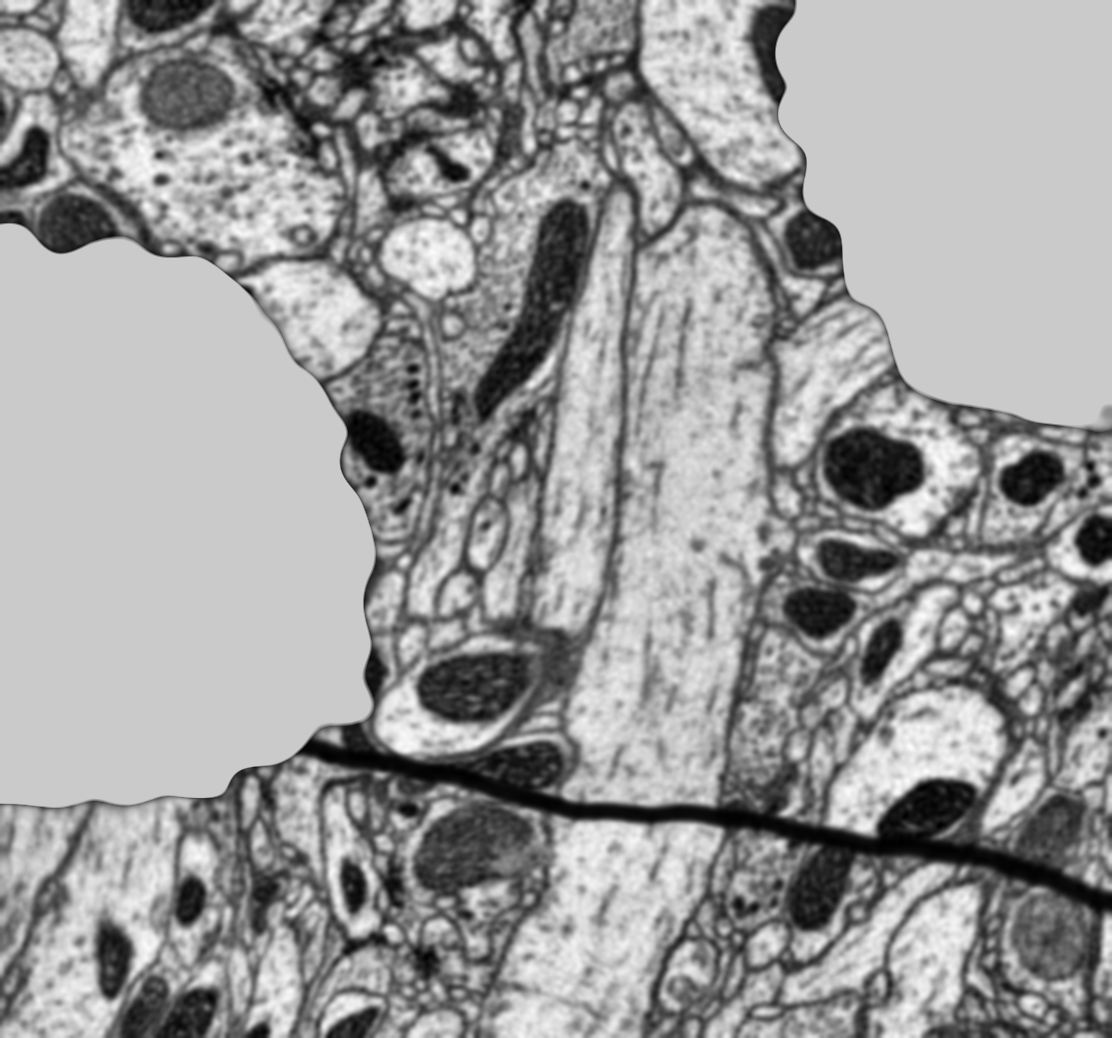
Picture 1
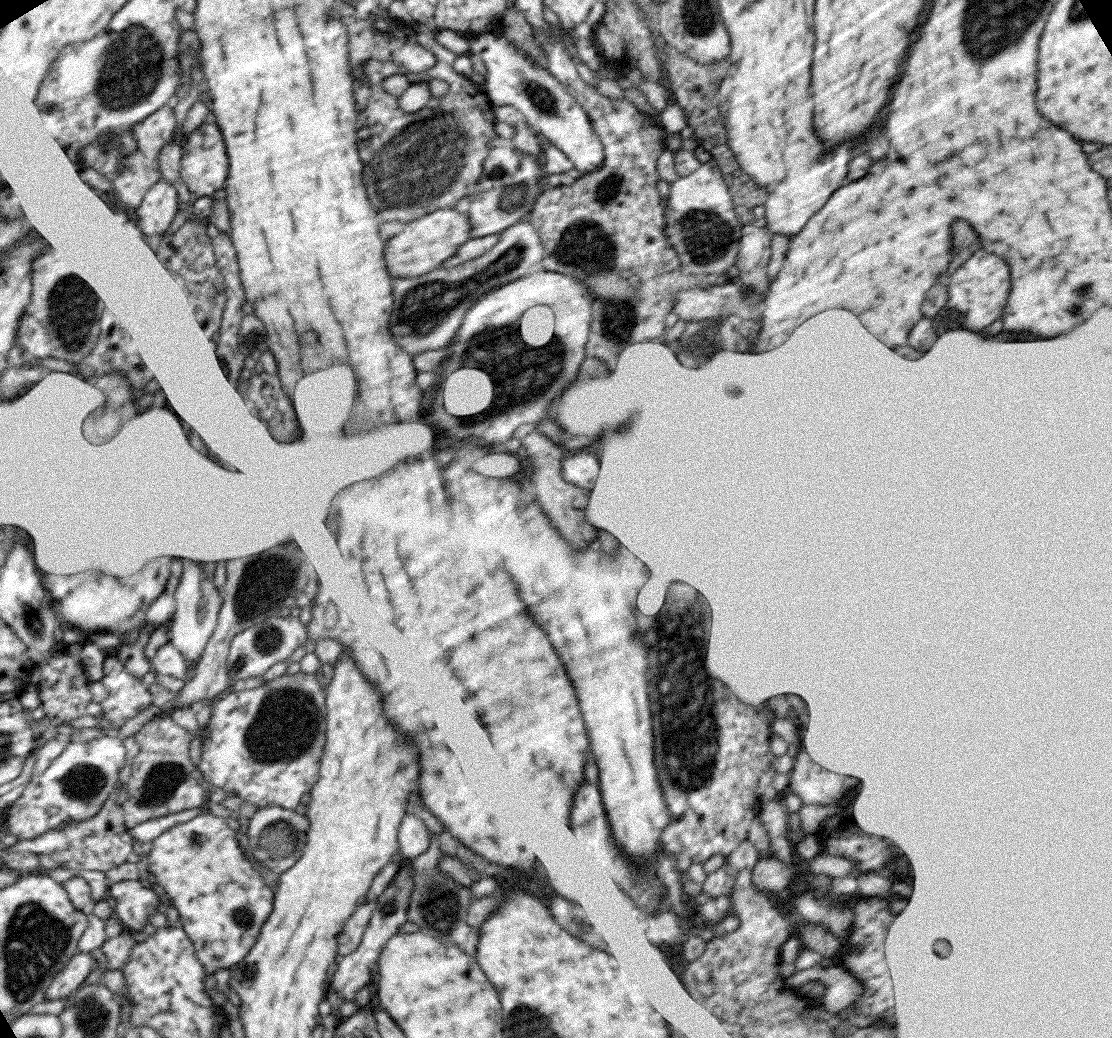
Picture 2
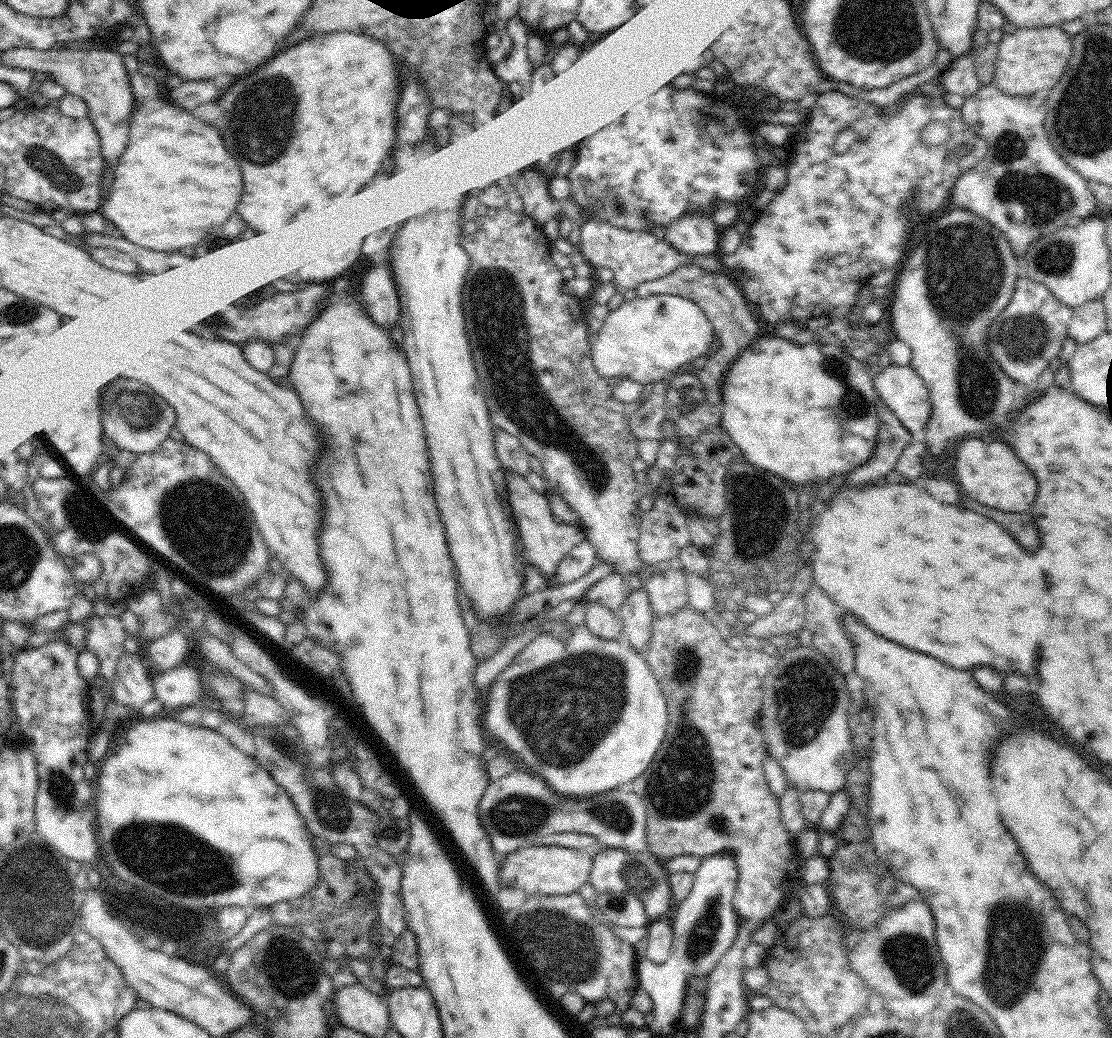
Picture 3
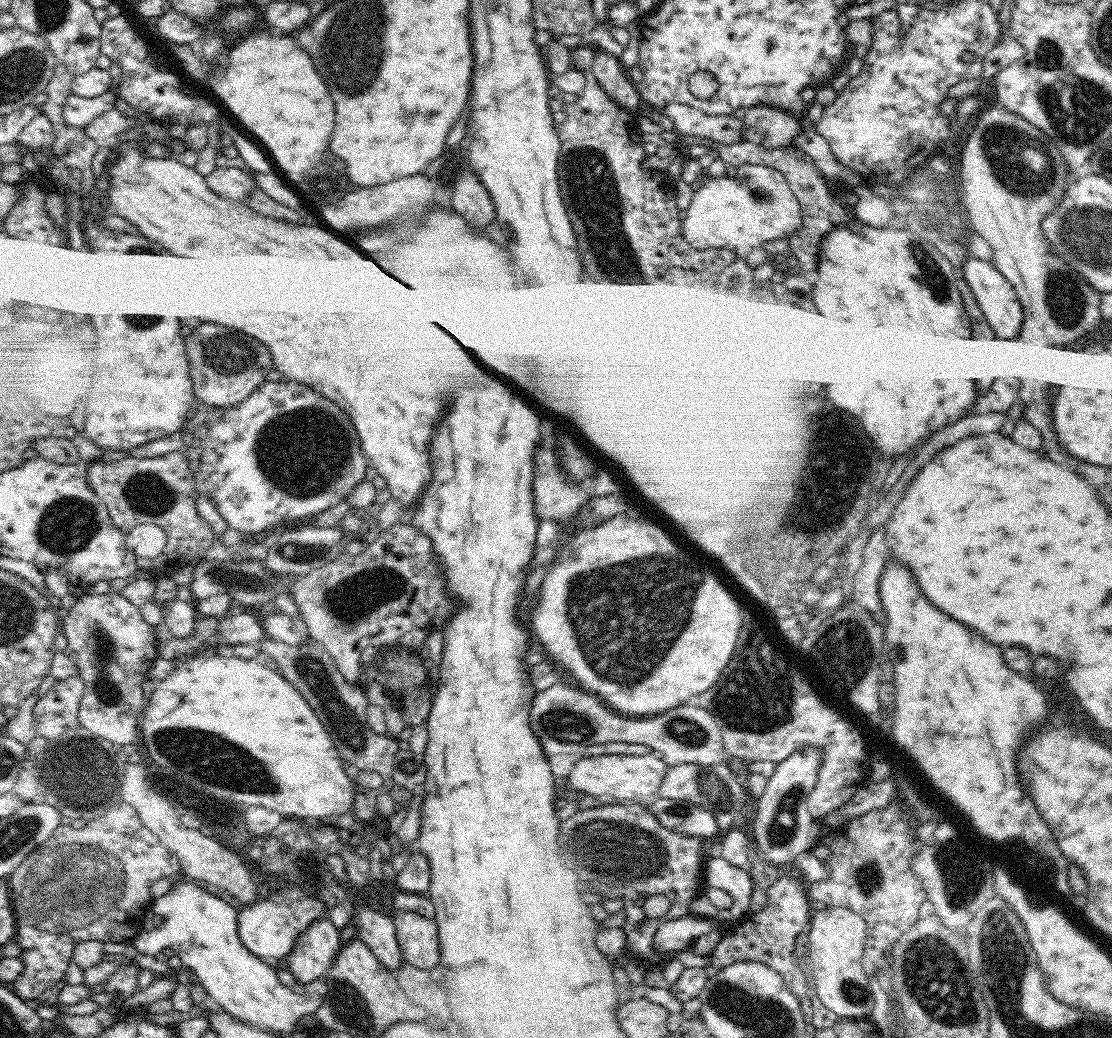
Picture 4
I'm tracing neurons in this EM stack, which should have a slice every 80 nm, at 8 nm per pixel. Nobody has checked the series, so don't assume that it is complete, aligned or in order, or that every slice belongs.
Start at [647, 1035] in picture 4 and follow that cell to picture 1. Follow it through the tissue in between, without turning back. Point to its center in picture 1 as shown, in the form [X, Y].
[435, 1034]

